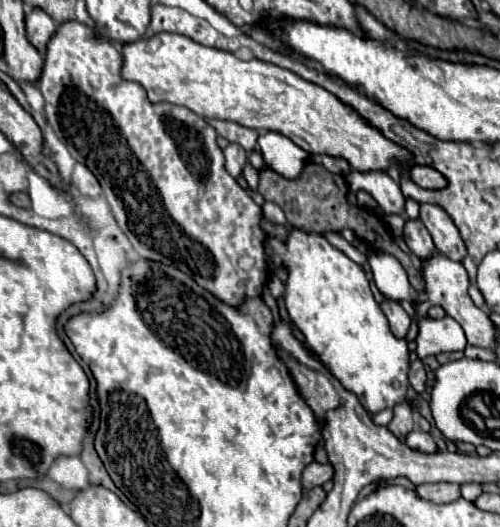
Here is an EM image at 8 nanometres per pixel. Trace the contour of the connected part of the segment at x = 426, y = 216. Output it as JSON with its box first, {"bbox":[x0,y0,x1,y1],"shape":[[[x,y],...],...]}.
{"bbox":[420,204,466,262],"shape":[[[422,204],[420,206],[420,220],[428,228],[428,232],[434,238],[434,244],[440,254],[448,256],[450,260],[462,262],[466,258],[466,244],[460,236],[460,230],[452,222],[452,218],[434,204]]]}

